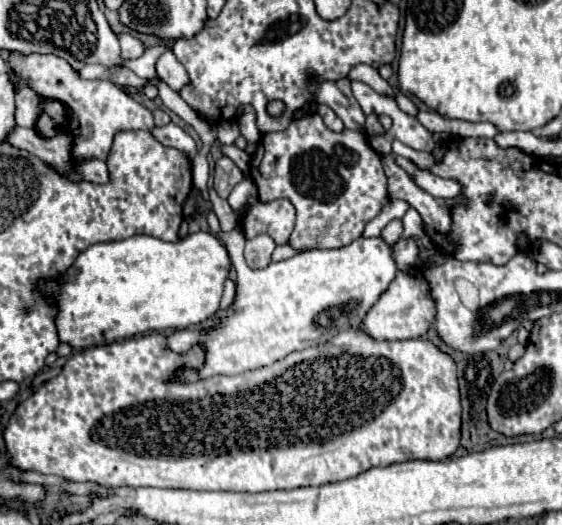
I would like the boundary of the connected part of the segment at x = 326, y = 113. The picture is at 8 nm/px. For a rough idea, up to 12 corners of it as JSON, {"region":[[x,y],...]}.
{"region":[[319,104],[317,114],[323,118],[325,126],[333,132],[345,130],[337,114]]}

